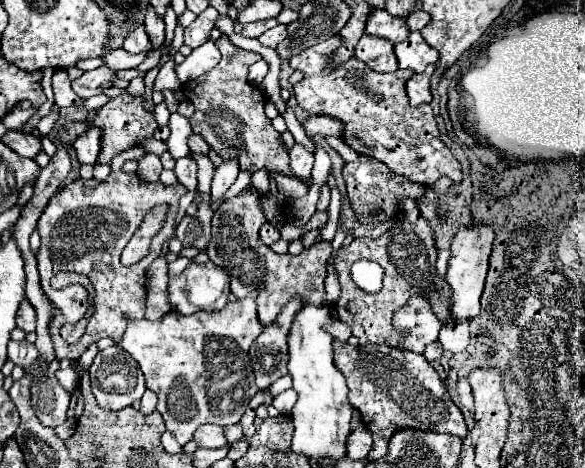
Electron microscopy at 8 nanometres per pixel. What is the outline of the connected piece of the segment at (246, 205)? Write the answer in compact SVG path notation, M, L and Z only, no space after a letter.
M241 171L224 197L212 202L214 219L212 219L212 241L206 249L210 261L222 269L226 269L230 277L230 287L236 297L252 297L258 305L258 321L268 327L276 321L286 303L294 297L300 297L302 305L326 305L324 301L324 277L326 277L326 261L332 253L332 245L328 241L318 241L310 249L302 251L298 257L278 255L270 251L258 235L258 229L264 221L271 221L283 212L284 206L270 193L263 194L260 199L258 191L242 191L251 181L251 171Z

